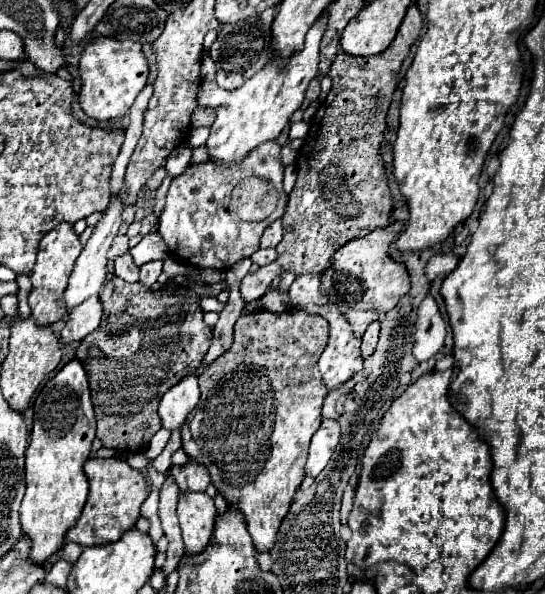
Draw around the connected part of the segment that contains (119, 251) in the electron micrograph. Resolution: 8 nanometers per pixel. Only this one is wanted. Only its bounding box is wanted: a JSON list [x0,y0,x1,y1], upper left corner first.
[108,234,128,260]

